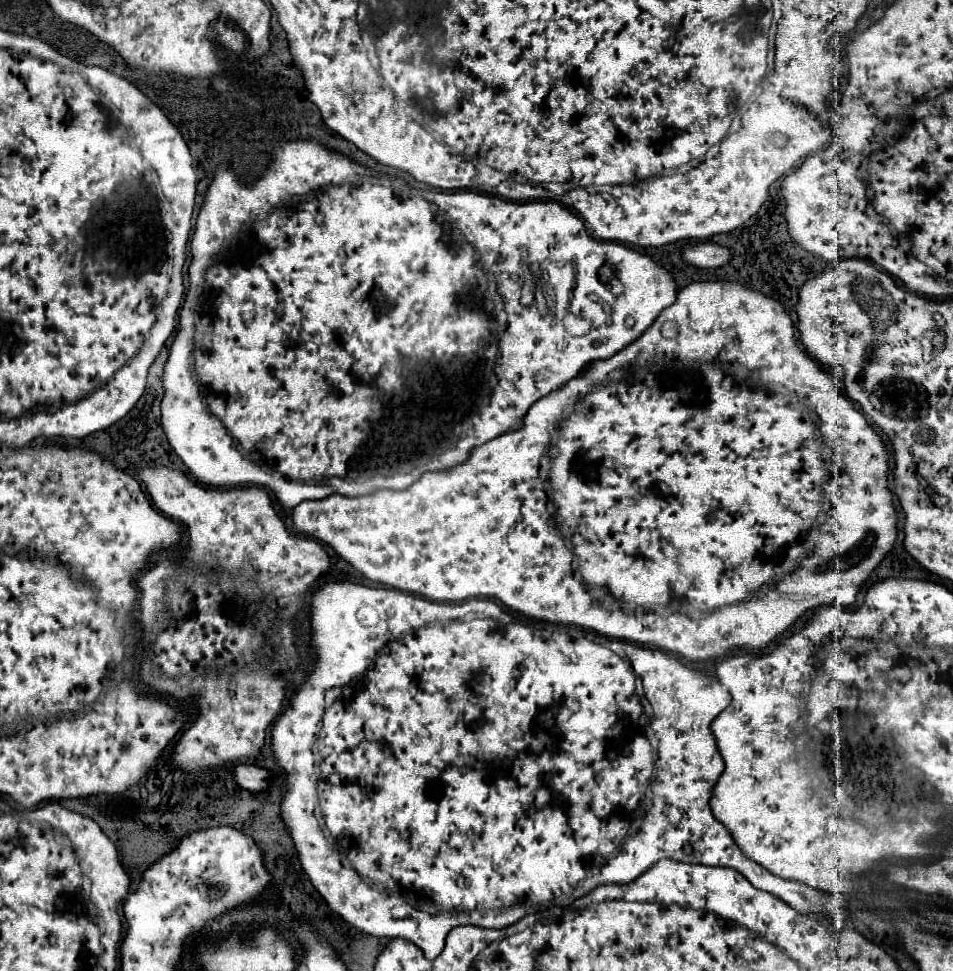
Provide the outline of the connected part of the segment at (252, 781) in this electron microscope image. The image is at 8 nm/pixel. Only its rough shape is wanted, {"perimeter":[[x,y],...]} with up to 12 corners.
{"perimeter":[[236,765],[234,779],[248,791],[264,791],[270,773],[256,765]]}

